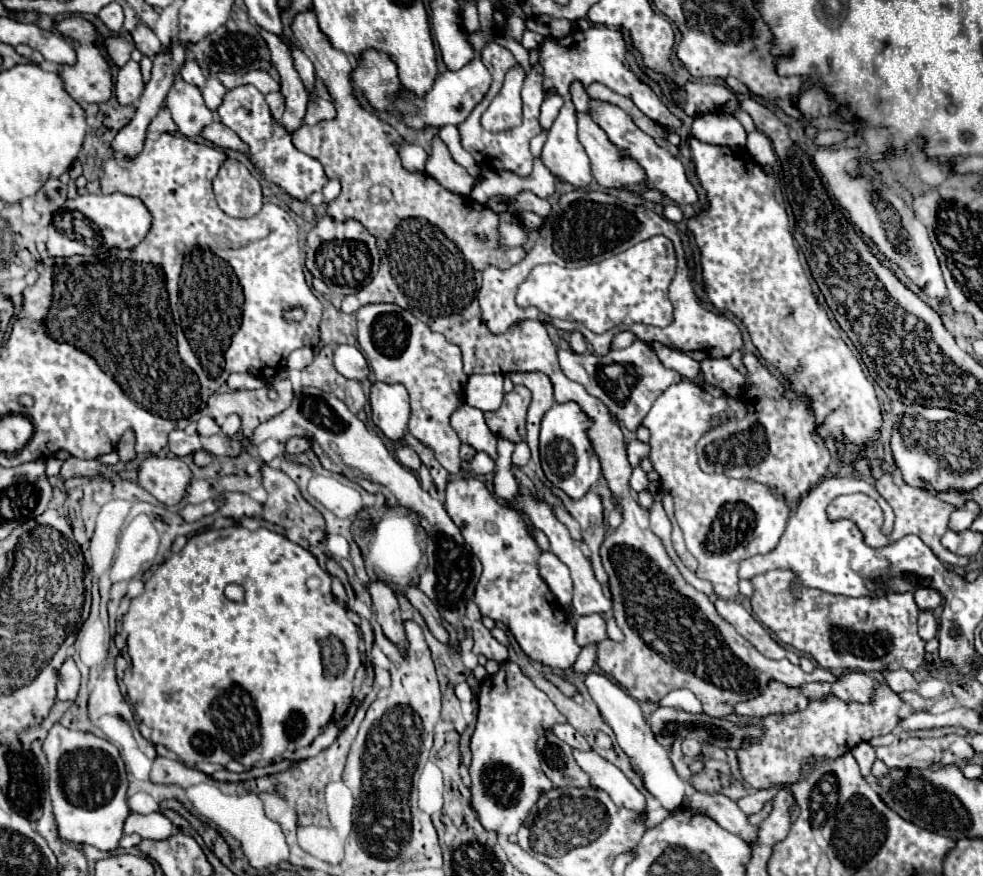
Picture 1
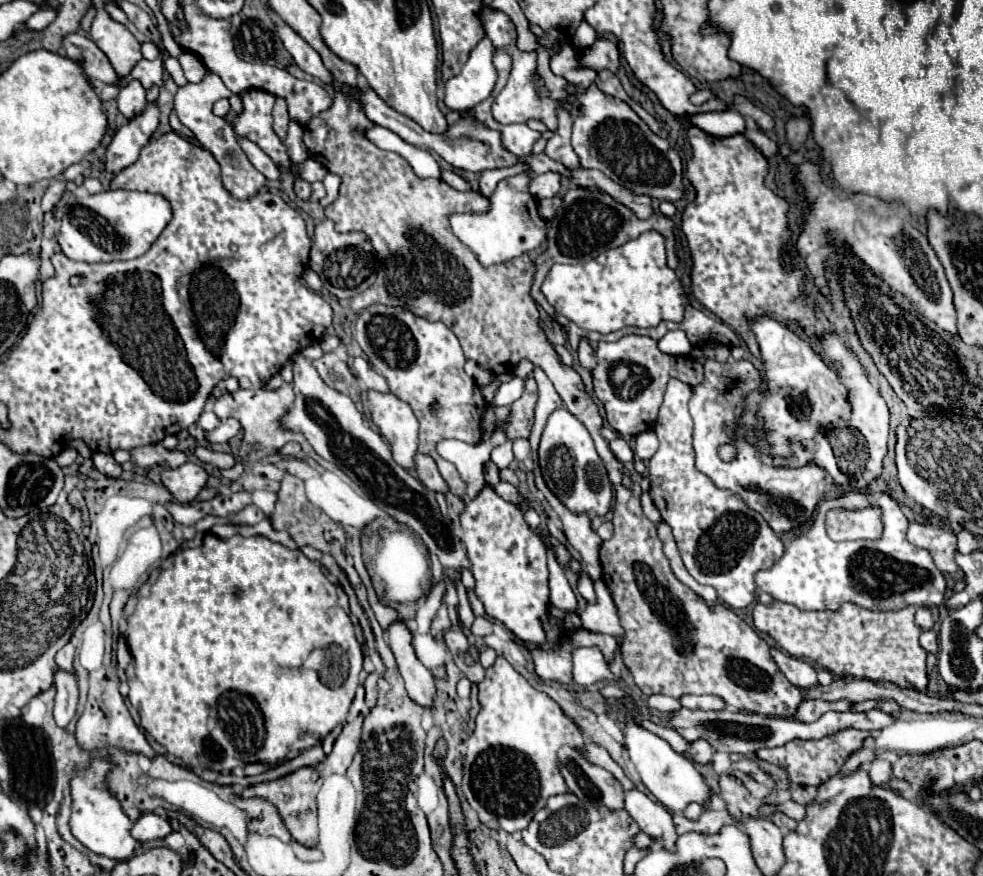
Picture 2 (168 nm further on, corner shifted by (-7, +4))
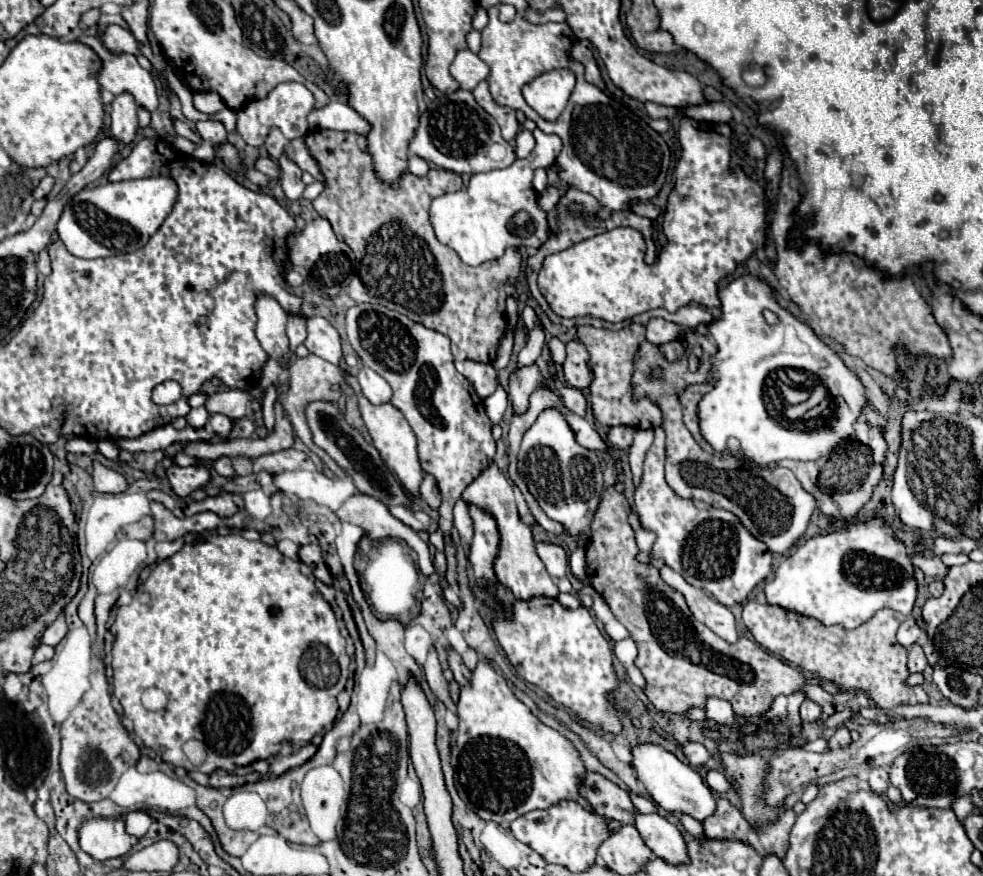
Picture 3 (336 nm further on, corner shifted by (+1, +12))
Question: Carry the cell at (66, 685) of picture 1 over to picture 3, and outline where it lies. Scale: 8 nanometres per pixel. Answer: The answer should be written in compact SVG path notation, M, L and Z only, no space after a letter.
M64 612L58 614L58 618L44 630L44 636L42 636L42 642L48 644L48 646L56 646L66 634L66 622L64 622Z

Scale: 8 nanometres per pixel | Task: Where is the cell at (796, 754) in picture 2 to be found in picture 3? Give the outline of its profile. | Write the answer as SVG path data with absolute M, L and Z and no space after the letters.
M844 726L844 728L840 728L840 730L836 730L836 734L830 738L830 744L840 746L840 748L850 746L850 742L852 742L852 738L850 738L850 732L848 732L848 728L846 728L846 726Z

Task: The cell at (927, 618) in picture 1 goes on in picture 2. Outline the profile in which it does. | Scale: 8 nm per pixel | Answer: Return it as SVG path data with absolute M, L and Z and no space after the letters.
M924 630L922 636L920 636L920 646L926 650L926 652L938 652L938 634L934 630Z

